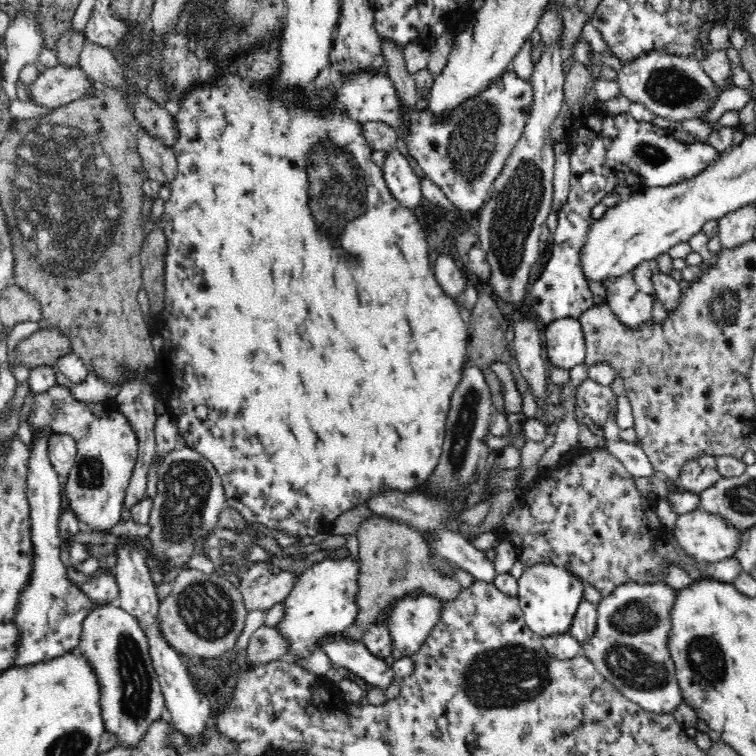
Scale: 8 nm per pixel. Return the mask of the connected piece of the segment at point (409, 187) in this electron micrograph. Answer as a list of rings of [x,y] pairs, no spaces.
[[[392,150],[386,156],[386,164],[382,168],[392,196],[408,210],[418,208],[420,200],[424,198],[420,192],[420,176],[416,176],[410,162],[400,154],[400,150]]]

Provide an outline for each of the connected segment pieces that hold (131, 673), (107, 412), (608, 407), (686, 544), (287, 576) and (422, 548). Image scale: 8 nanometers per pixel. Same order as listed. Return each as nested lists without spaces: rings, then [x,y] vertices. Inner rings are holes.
[[[92,600],[88,616],[84,616],[82,620],[78,650],[88,656],[100,676],[100,684],[104,688],[102,716],[106,728],[120,736],[118,746],[138,744],[140,738],[144,738],[144,734],[148,732],[150,724],[168,714],[162,684],[158,680],[150,654],[150,640],[142,630],[138,618],[134,618],[122,606],[112,604],[110,600]]]
[[[54,386],[54,388],[46,390],[44,394],[34,396],[34,408],[30,408],[30,414],[32,414],[30,422],[32,422],[34,434],[42,426],[52,426],[52,430],[56,430],[56,434],[68,434],[70,438],[76,440],[78,456],[76,456],[76,464],[68,476],[64,496],[66,496],[68,504],[72,506],[72,510],[76,512],[76,516],[80,518],[80,522],[84,522],[92,532],[110,532],[124,518],[122,506],[126,500],[126,492],[128,492],[130,480],[136,472],[136,464],[140,464],[140,434],[136,434],[136,426],[132,426],[132,422],[128,422],[124,412],[120,412],[118,406],[114,406],[112,402],[84,404],[84,402],[74,400],[72,392],[64,386]]]
[[[586,378],[582,384],[576,386],[574,394],[576,394],[578,412],[600,430],[606,426],[610,416],[616,414],[618,396],[608,386],[602,386]]]
[[[694,510],[694,512],[690,512],[690,514],[678,516],[674,530],[668,530],[668,534],[672,534],[672,540],[676,542],[676,546],[678,546],[690,560],[694,560],[694,562],[698,562],[698,564],[716,564],[716,562],[734,558],[740,530],[734,528],[732,524],[728,524],[726,520],[722,520],[720,516]]]
[[[256,562],[238,576],[246,608],[262,608],[264,612],[274,604],[284,602],[298,580],[296,574],[276,570],[276,566],[268,562]]]
[[[370,516],[364,520],[358,528],[358,542],[360,542],[360,562],[364,562],[364,570],[360,576],[360,620],[354,628],[348,628],[344,636],[352,640],[362,640],[368,626],[382,618],[382,612],[386,612],[398,598],[404,598],[406,594],[412,594],[416,590],[422,590],[428,596],[440,598],[444,602],[452,602],[460,596],[462,586],[456,578],[444,578],[440,576],[438,568],[434,568],[430,560],[430,546],[418,534],[412,526],[392,522],[382,516]]]

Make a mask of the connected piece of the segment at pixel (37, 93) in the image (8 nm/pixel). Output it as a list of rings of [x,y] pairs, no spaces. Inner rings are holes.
[[[54,66],[40,70],[40,76],[28,86],[30,100],[38,106],[60,108],[72,100],[82,98],[92,90],[90,78],[78,68]]]

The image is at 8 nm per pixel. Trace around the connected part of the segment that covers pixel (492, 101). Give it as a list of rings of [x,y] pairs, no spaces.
[[[506,72],[502,80],[488,88],[488,92],[482,92],[478,98],[460,106],[450,124],[438,124],[428,108],[414,108],[414,114],[410,114],[410,136],[406,138],[410,154],[418,160],[426,178],[440,186],[460,212],[478,212],[488,202],[488,192],[494,190],[494,182],[502,174],[510,152],[524,136],[532,104],[532,84],[520,80],[514,72]]]

